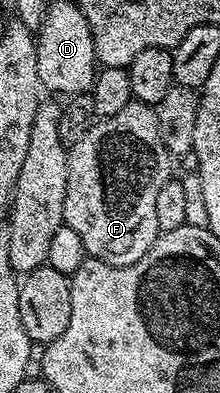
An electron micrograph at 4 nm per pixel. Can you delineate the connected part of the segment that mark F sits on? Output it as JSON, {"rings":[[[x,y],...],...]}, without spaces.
{"rings":[[[137,100],[128,103],[119,113],[106,116],[92,127],[74,147],[68,148],[67,193],[63,197],[64,226],[75,229],[83,241],[83,249],[90,259],[98,259],[107,265],[131,265],[151,249],[157,240],[155,201],[159,189],[171,178],[171,156],[159,137],[156,110]]]}

